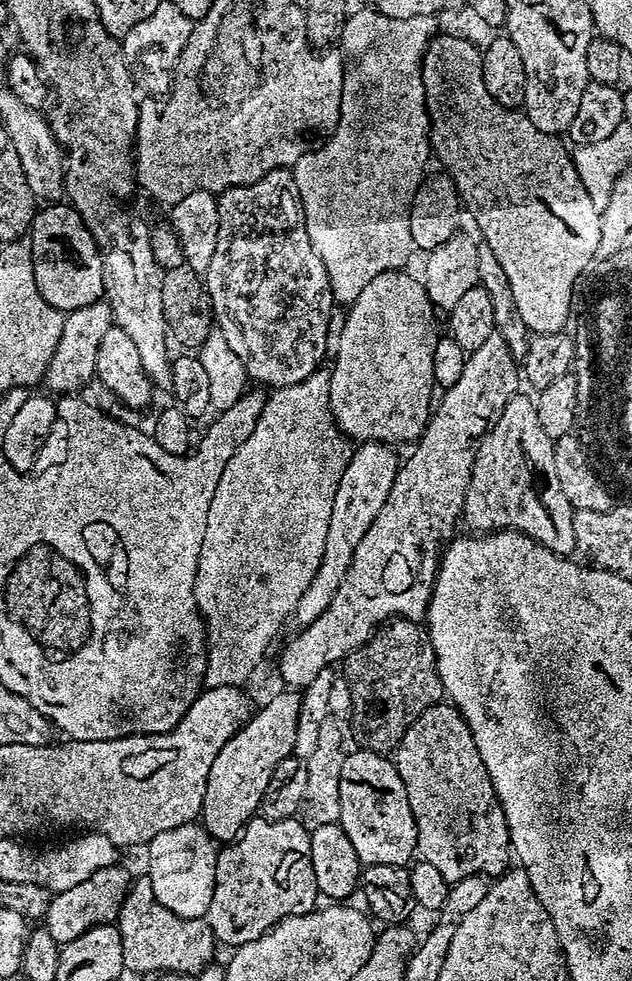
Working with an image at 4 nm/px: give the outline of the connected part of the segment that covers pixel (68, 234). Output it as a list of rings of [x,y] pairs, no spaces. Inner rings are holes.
[[[40,211],[32,217],[32,227],[30,229],[30,237],[32,236],[32,244],[30,243],[30,251],[32,253],[32,281],[36,284],[36,294],[44,302],[47,307],[55,310],[60,314],[67,314],[76,311],[79,308],[90,306],[91,304],[99,301],[104,294],[104,272],[100,268],[100,253],[98,246],[94,241],[94,237],[83,223],[75,222],[71,224],[66,217],[60,212],[42,212]]]

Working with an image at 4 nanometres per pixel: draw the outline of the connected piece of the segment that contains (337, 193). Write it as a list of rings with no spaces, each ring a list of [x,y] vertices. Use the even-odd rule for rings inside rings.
[[[372,10],[367,11],[360,12],[357,16],[349,15],[340,29],[339,43],[344,43],[352,52],[364,53],[357,58],[356,65],[353,68],[351,65],[347,69],[344,77],[340,98],[340,120],[336,124],[336,129],[323,143],[313,147],[302,158],[298,158],[298,162],[292,165],[290,169],[290,184],[296,193],[296,199],[300,201],[302,223],[308,245],[312,248],[313,256],[319,260],[320,266],[324,270],[327,291],[330,296],[332,292],[333,298],[338,303],[344,304],[343,306],[351,306],[358,298],[358,294],[362,294],[362,290],[366,290],[366,286],[370,286],[370,282],[374,282],[374,278],[378,278],[378,274],[403,269],[405,267],[404,263],[408,260],[408,255],[413,255],[414,249],[410,238],[410,206],[414,194],[420,189],[421,183],[425,179],[424,163],[427,162],[428,156],[430,160],[430,121],[424,103],[424,86],[420,82],[419,75],[414,74],[418,68],[417,61],[407,60],[412,48],[410,45],[404,44],[403,38],[399,36],[399,32],[404,32],[407,28],[410,28],[409,21],[392,20],[389,16],[382,16]]]

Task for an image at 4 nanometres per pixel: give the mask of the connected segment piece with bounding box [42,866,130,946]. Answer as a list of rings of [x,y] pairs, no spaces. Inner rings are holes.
[[[120,867],[103,868],[90,874],[90,878],[86,878],[86,882],[73,886],[70,890],[55,893],[49,899],[48,909],[45,910],[42,919],[42,928],[54,945],[63,946],[74,942],[74,938],[86,934],[86,930],[96,927],[98,924],[105,923],[117,911],[124,893],[130,887],[128,872]]]

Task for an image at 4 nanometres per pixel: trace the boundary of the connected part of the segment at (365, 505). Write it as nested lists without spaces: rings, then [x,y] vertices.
[[[364,442],[357,448],[360,449],[353,456],[347,457],[338,490],[334,490],[334,506],[330,510],[330,526],[326,526],[326,546],[322,550],[320,565],[294,611],[294,620],[296,618],[300,626],[317,620],[330,604],[338,582],[348,569],[350,558],[354,558],[355,547],[362,542],[362,534],[370,530],[370,522],[378,518],[378,510],[382,510],[382,502],[386,502],[386,494],[390,494],[390,486],[396,477],[398,456],[396,460],[391,447]]]

